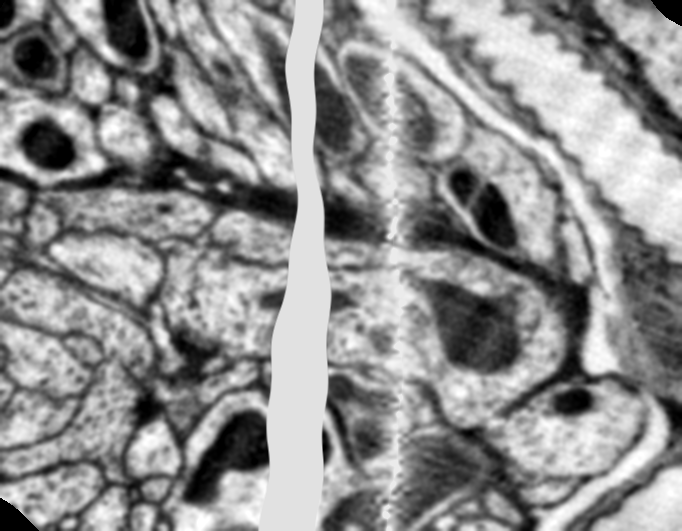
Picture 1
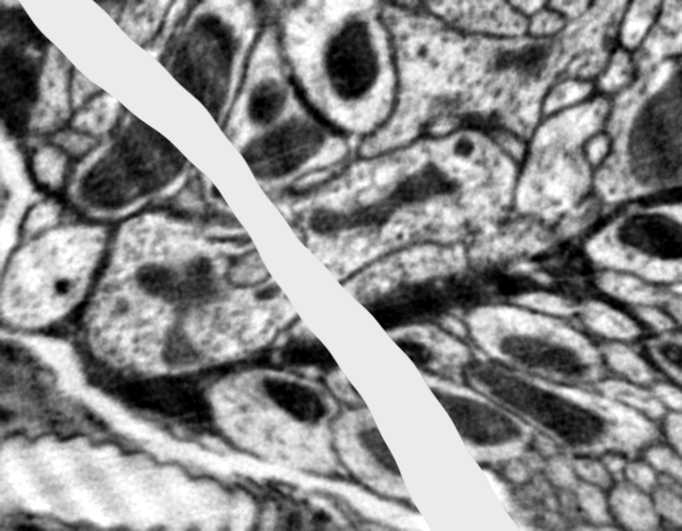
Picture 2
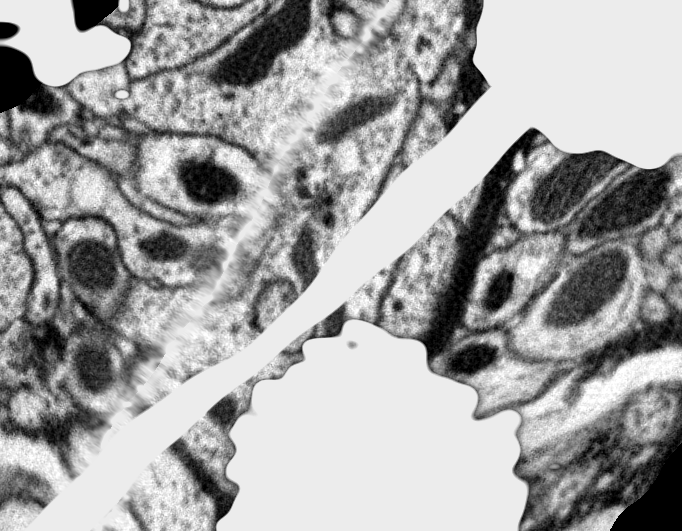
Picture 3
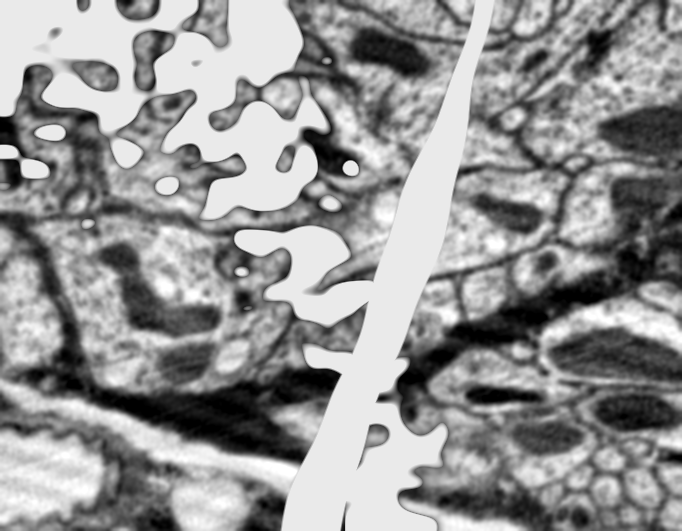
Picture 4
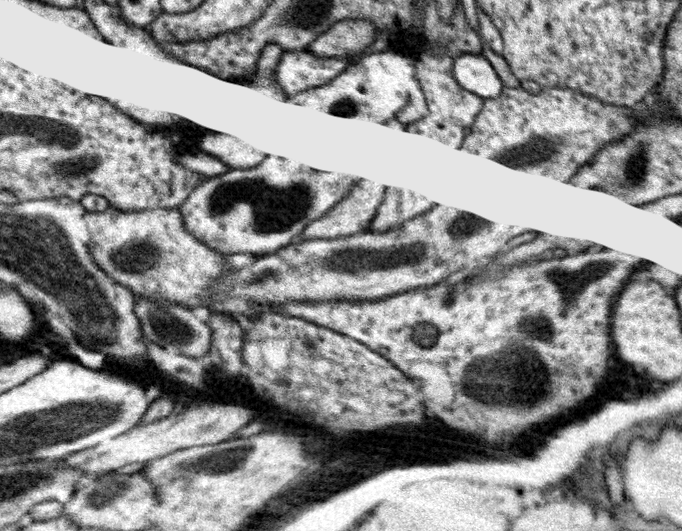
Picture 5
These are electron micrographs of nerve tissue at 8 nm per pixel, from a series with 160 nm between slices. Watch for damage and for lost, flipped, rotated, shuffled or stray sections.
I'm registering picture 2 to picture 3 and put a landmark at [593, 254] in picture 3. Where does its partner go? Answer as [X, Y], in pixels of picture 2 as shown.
[529, 419]

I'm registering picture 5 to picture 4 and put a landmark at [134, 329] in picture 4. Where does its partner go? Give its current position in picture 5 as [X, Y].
[537, 339]

